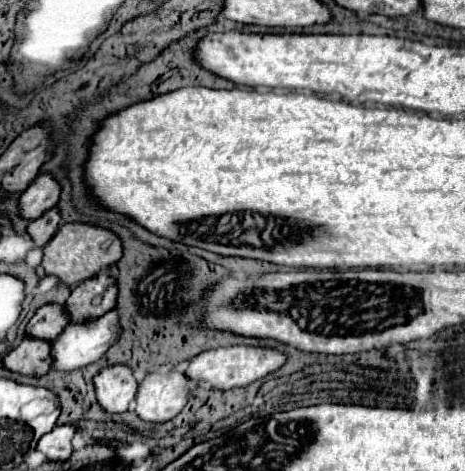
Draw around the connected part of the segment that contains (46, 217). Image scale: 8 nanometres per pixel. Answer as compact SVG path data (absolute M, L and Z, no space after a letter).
M54 207L50 211L46 211L42 217L34 219L30 225L28 225L28 233L32 235L32 239L36 241L36 247L44 245L46 241L50 241L58 229L58 223L60 223L60 209Z

